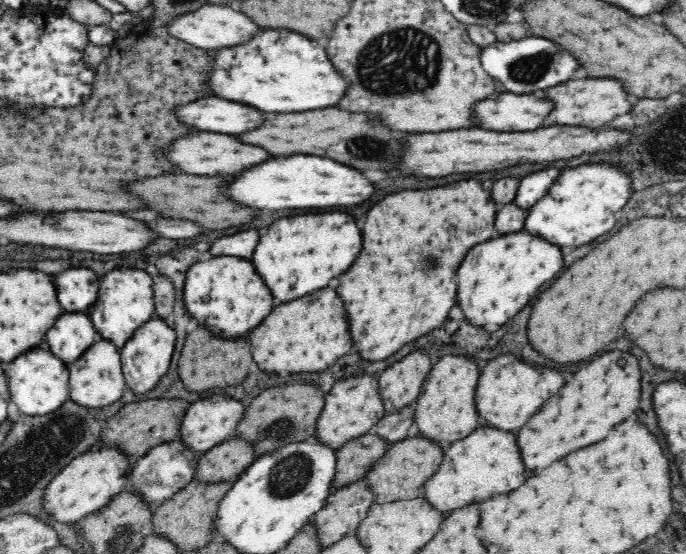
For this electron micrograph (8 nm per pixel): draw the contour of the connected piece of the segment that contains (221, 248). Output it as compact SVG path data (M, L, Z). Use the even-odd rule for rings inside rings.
M256 228L238 232L232 236L224 236L214 240L210 248L211 256L240 256L240 258L252 258L254 248L260 240L260 234Z

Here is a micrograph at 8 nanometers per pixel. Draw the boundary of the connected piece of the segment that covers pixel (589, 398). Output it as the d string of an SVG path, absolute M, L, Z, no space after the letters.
M622 350L608 352L578 370L572 380L566 382L560 394L552 396L540 408L540 412L520 428L518 446L526 468L546 468L576 448L604 440L612 426L624 422L630 414L636 412L640 398L640 378L642 370L638 366L638 358Z

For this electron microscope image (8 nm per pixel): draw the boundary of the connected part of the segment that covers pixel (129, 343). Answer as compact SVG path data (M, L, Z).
M156 314L136 329L120 348L121 367L127 388L138 392L138 394L152 390L169 370L168 366L170 366L170 360L173 357L176 341L175 329Z

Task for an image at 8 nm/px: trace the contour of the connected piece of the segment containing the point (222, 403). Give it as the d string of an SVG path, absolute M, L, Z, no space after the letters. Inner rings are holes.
M216 394L210 398L198 400L186 409L181 422L179 437L192 450L205 453L216 445L235 435L238 423L244 416L246 407L243 403L227 395Z

